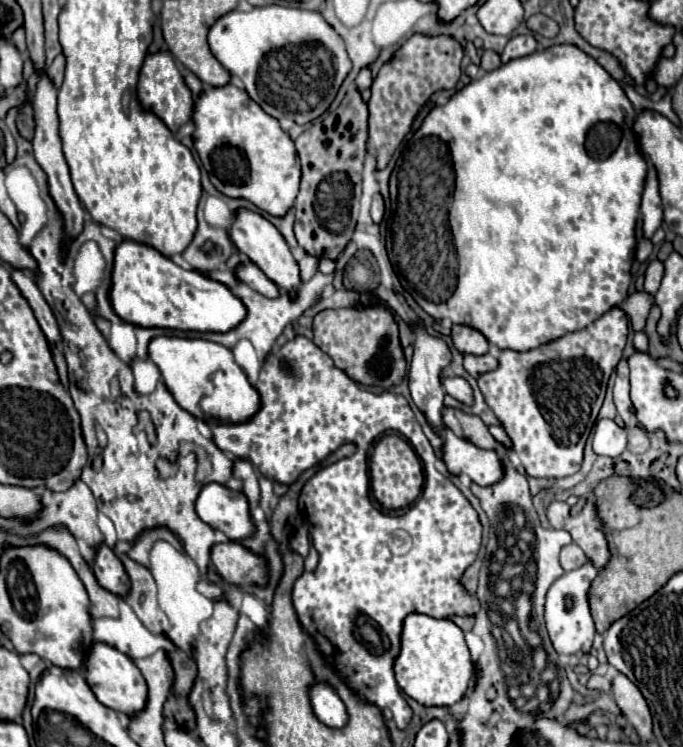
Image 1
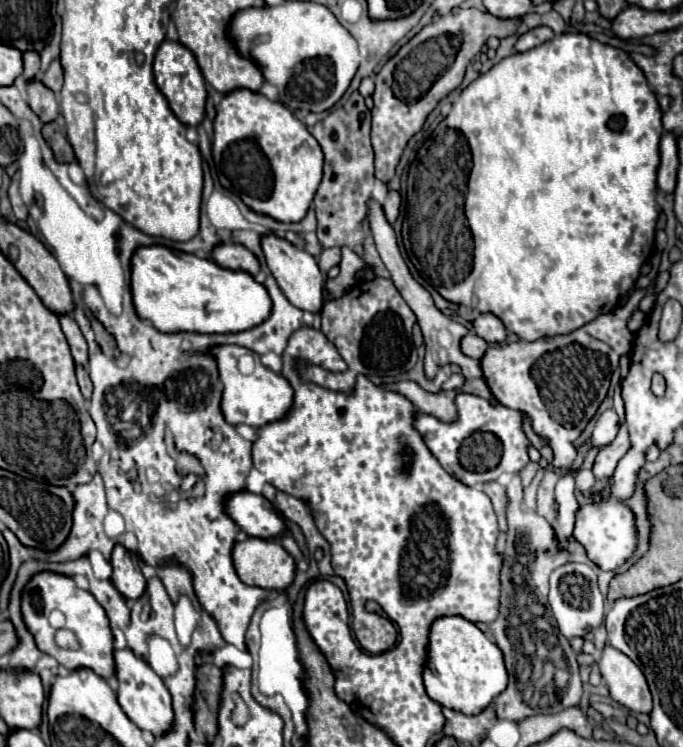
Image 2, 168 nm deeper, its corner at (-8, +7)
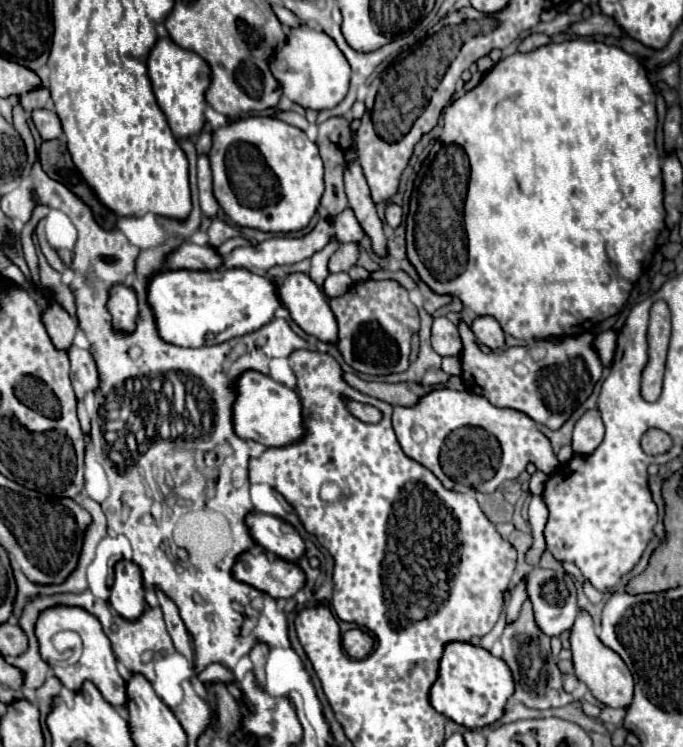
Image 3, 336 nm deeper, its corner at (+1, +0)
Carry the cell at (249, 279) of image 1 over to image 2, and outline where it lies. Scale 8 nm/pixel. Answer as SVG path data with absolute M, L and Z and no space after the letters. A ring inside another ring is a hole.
M236 243L214 245L212 259L226 269L234 269L234 271L242 269L252 275L256 275L260 271L260 263L258 263L256 255L252 251L248 251L244 245L236 245Z

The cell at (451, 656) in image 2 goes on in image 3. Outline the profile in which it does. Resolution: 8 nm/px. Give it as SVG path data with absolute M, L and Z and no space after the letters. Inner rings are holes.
M449 642L441 656L439 676L431 686L431 706L465 728L483 728L503 716L505 702L513 694L513 678L507 664L471 642Z

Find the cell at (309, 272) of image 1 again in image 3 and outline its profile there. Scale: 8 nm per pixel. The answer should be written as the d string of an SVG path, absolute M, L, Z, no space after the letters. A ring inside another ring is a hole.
M341 244L329 260L329 272L349 272L357 262L357 244Z

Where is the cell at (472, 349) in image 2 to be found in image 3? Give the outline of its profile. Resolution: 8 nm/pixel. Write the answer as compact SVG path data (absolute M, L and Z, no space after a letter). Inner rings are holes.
M445 316L433 320L433 334L431 334L431 344L433 350L439 356L461 356L461 336L457 326L447 320Z

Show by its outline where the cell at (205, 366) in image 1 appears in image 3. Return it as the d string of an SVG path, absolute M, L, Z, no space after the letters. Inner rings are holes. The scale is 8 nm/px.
M245 370L233 382L235 400L231 406L233 430L243 440L255 440L265 446L285 446L301 440L303 436L303 420L301 420L301 402L295 390L275 382L273 378Z

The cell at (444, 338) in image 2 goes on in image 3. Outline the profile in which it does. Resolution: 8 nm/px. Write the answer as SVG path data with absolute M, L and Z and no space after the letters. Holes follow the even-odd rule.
M349 164L345 170L345 192L349 198L349 208L357 216L357 222L371 240L371 248L379 258L387 256L387 238L383 232L383 222L377 216L375 204L369 196L369 186L359 164Z

